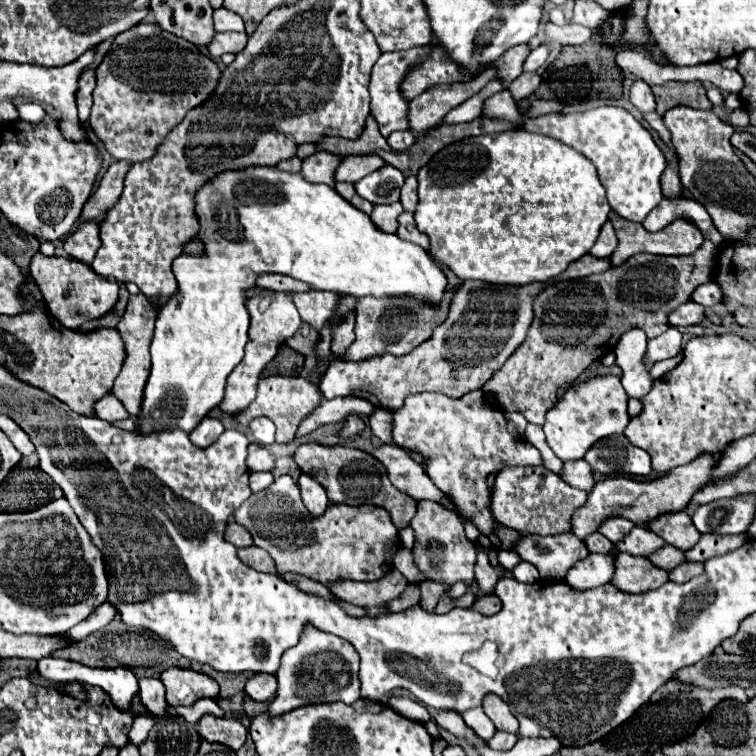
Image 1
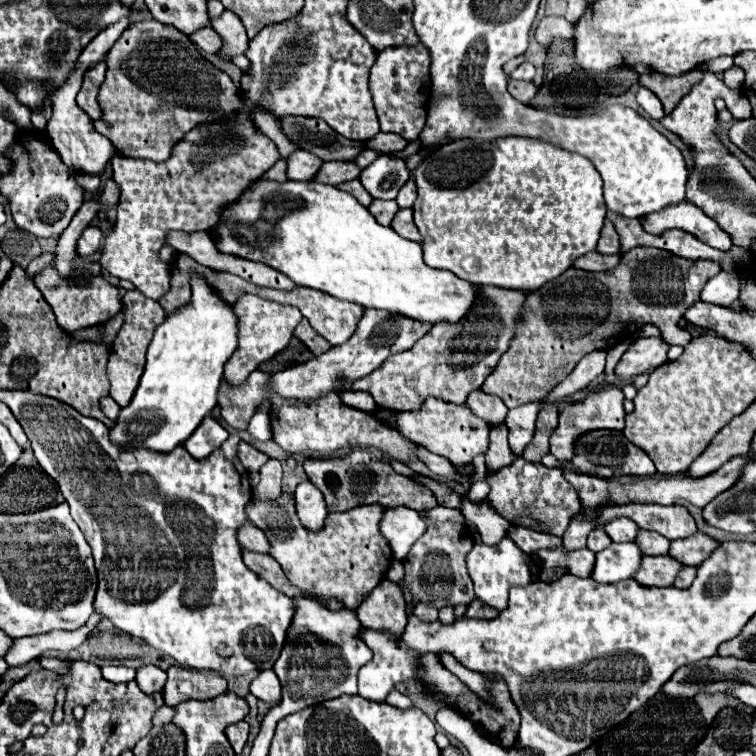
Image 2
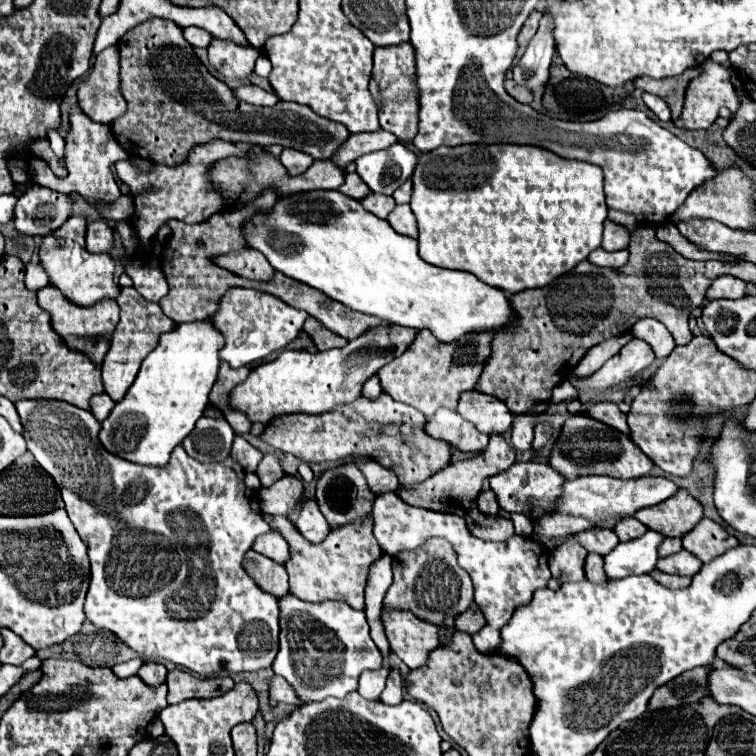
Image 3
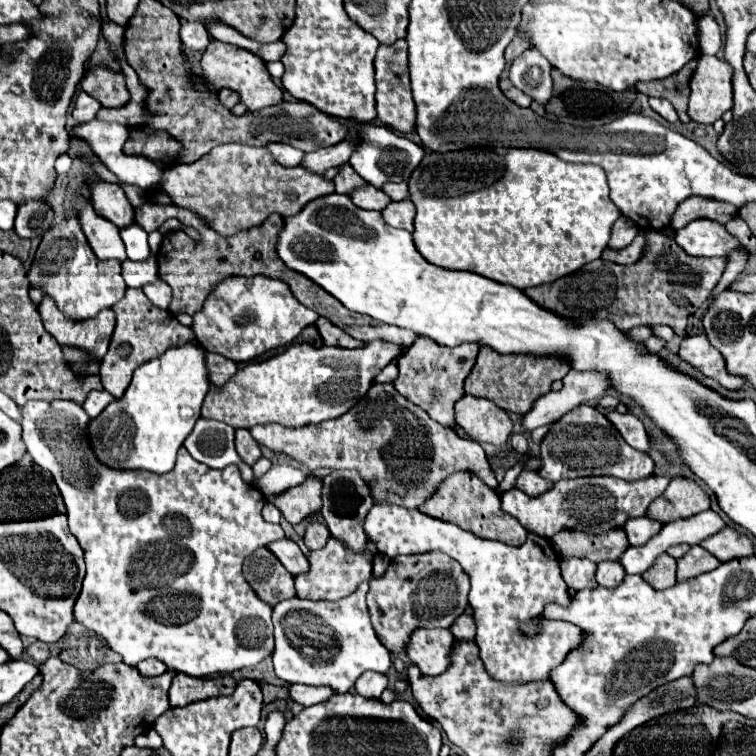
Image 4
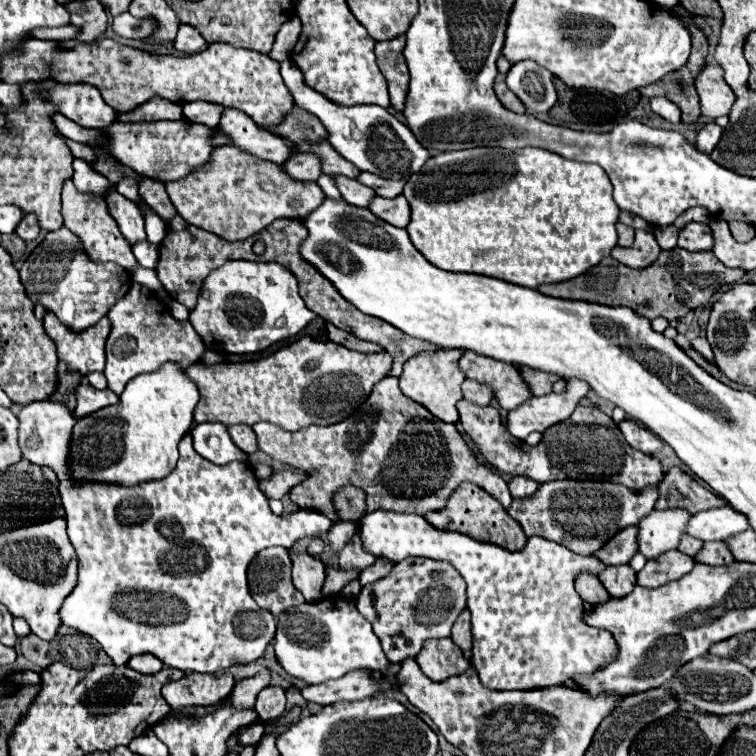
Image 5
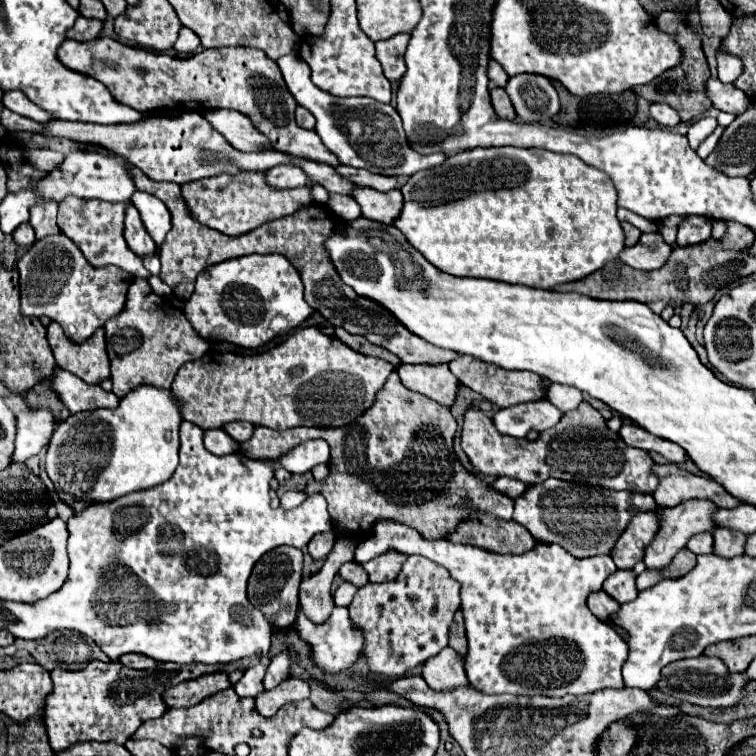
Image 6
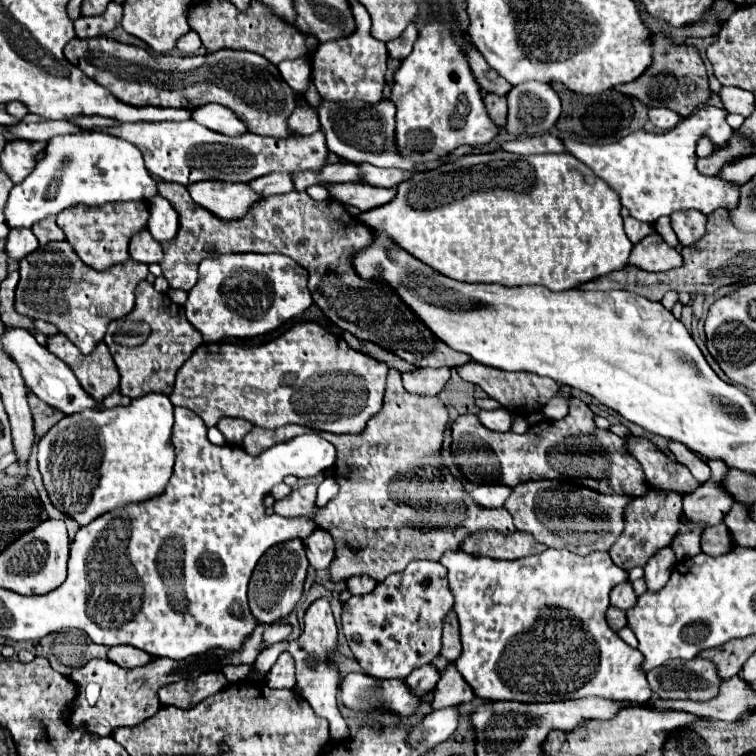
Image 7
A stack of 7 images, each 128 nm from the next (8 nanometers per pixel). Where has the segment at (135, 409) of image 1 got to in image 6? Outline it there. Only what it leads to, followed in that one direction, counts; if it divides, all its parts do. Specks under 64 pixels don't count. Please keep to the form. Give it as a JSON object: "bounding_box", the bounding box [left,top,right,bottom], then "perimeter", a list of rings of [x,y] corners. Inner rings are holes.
{"bounding_box":[104,278,208,398],"perimeter":[[[136,278],[132,282],[126,296],[124,312],[108,320],[104,328],[110,358],[112,392],[118,398],[126,396],[132,388],[140,384],[170,388],[180,366],[198,360],[208,350],[208,342],[200,334],[196,334],[184,312],[174,308],[164,298],[156,296],[144,278]]]}

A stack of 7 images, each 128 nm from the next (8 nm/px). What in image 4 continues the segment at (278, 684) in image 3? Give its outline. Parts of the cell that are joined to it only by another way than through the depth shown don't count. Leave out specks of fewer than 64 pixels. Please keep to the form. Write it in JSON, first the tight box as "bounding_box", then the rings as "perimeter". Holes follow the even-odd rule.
{"bounding_box":[288,684,334,706],"perimeter":[[[292,684],[288,692],[290,692],[290,698],[302,706],[314,706],[318,702],[328,700],[334,694],[326,686],[304,686],[304,684]]]}

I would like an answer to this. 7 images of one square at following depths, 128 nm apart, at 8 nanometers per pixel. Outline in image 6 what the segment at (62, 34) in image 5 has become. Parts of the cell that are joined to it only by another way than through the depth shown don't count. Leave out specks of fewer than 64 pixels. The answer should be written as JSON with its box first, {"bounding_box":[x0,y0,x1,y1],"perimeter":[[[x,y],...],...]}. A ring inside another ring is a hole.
{"bounding_box":[68,18,104,42],"perimeter":[[[78,18],[74,26],[68,30],[68,38],[72,40],[86,42],[97,38],[104,28],[104,22],[96,19]]]}

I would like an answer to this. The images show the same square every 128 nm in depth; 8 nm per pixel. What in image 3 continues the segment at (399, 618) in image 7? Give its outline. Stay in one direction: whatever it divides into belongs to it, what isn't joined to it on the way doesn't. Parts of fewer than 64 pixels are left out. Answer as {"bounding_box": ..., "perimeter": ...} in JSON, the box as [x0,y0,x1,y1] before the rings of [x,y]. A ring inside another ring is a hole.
{"bounding_box":[384,538,474,624],"perimeter":[[[432,538],[422,544],[422,548],[400,552],[392,558],[394,582],[384,596],[388,608],[410,610],[420,620],[440,624],[448,614],[462,614],[474,600],[472,580],[466,570],[458,566],[456,550],[444,538]]]}

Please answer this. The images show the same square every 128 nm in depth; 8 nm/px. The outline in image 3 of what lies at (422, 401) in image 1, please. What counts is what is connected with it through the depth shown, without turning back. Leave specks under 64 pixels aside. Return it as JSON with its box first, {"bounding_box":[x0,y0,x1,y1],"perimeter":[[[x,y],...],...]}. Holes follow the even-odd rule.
{"bounding_box":[424,408,488,454],"perimeter":[[[438,408],[434,416],[426,418],[424,432],[428,432],[428,436],[436,440],[444,440],[452,450],[458,450],[462,454],[484,450],[488,444],[486,434],[478,432],[474,424],[464,420],[456,410],[448,408]]]}

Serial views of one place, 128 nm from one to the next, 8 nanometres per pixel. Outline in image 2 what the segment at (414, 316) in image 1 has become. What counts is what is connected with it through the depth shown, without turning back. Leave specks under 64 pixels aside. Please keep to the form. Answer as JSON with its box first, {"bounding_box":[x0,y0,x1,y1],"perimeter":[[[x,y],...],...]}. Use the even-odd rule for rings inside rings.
{"bounding_box":[272,308,432,400],"perimeter":[[[368,308],[364,310],[364,316],[358,322],[354,336],[346,344],[330,348],[328,352],[308,360],[306,364],[290,366],[282,372],[272,374],[272,390],[278,392],[280,396],[298,398],[298,400],[310,400],[310,398],[336,392],[336,386],[340,380],[354,382],[370,374],[388,356],[410,350],[418,338],[430,332],[430,328],[432,324],[420,324],[418,320],[408,320],[408,316],[392,316],[392,312],[376,312],[376,308]]]}

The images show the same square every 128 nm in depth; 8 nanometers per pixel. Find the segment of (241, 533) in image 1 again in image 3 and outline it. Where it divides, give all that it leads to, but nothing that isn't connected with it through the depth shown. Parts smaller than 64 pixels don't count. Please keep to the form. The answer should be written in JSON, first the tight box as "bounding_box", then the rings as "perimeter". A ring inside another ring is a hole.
{"bounding_box":[252,532,290,564],"perimeter":[[[268,532],[268,534],[258,536],[254,540],[254,544],[252,544],[252,550],[256,550],[258,554],[268,556],[268,558],[280,562],[280,564],[284,564],[290,558],[288,544],[286,544],[286,540],[278,532]]]}

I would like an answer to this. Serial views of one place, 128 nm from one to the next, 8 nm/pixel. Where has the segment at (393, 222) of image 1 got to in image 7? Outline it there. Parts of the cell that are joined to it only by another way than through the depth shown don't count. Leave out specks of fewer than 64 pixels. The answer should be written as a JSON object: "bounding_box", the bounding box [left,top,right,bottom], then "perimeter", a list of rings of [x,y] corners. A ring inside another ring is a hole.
{"bounding_box":[8,116,326,186],"perimeter":[[[26,116],[20,120],[18,126],[8,128],[14,136],[22,138],[22,140],[32,140],[32,142],[48,142],[52,140],[52,136],[60,136],[60,134],[76,134],[76,132],[84,132],[84,128],[74,126],[66,120],[40,120],[40,116]],[[192,118],[186,122],[136,122],[136,124],[114,124],[112,128],[92,128],[104,134],[112,134],[116,138],[124,138],[134,144],[142,156],[144,166],[152,176],[176,182],[182,186],[202,182],[202,180],[224,180],[224,182],[252,182],[266,172],[282,170],[282,172],[320,172],[326,164],[326,144],[324,134],[316,132],[312,136],[296,136],[296,138],[268,138],[246,132],[238,138],[230,138],[218,132],[204,128]]]}

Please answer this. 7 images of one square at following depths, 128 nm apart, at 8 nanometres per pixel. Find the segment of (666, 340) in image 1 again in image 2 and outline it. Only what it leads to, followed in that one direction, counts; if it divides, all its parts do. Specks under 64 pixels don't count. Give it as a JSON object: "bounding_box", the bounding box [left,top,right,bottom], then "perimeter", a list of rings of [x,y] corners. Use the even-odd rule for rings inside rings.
{"bounding_box":[616,336,670,380],"perimeter":[[[650,336],[650,338],[638,338],[620,358],[616,366],[616,374],[624,380],[632,380],[634,376],[654,370],[660,364],[664,364],[668,358],[670,346],[660,338],[660,336]]]}

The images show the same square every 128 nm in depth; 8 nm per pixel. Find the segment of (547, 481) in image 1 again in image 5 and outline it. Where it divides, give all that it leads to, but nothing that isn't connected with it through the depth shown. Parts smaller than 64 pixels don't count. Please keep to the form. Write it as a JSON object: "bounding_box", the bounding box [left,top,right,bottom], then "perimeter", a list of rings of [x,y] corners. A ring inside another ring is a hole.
{"bounding_box":[508,476,540,498],"perimeter":[[[514,476],[514,478],[508,482],[508,486],[510,486],[510,494],[512,494],[514,498],[530,496],[530,494],[536,492],[536,488],[540,488],[538,482],[528,480],[528,478],[524,478],[524,476]]]}

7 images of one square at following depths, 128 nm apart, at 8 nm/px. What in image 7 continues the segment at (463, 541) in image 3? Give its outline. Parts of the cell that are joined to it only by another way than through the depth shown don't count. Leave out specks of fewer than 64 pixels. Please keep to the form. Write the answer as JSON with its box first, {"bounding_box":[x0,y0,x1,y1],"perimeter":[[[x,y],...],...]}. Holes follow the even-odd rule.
{"bounding_box":[440,548,652,702],"perimeter":[[[548,548],[536,556],[494,560],[456,550],[446,552],[440,558],[440,564],[448,568],[448,580],[454,594],[454,612],[460,620],[464,646],[454,664],[478,698],[560,702],[584,696],[604,696],[642,702],[652,696],[646,674],[640,670],[640,652],[628,646],[604,620],[604,612],[610,604],[610,590],[628,580],[628,572],[618,568],[610,560],[608,552],[592,552],[580,558],[568,550]]]}

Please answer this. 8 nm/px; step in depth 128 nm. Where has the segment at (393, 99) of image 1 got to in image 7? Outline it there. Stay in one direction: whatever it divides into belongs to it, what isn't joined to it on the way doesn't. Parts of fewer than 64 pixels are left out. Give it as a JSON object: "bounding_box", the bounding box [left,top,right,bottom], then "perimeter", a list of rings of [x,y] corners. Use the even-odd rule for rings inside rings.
{"bounding_box":[386,24,418,60],"perimeter":[[[410,24],[398,38],[394,38],[392,42],[386,42],[388,56],[396,58],[396,60],[404,60],[412,52],[412,44],[414,44],[416,38],[418,38],[416,24]]]}

